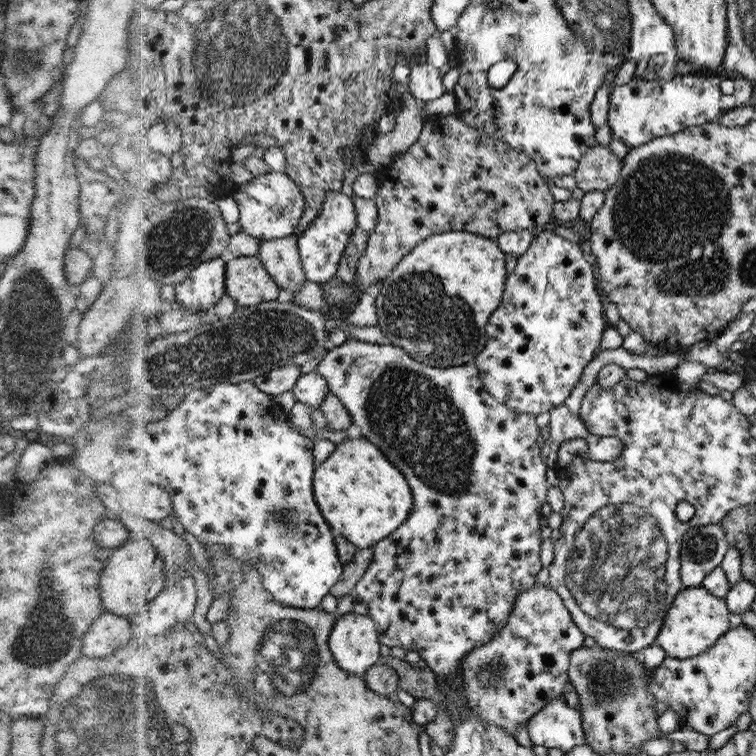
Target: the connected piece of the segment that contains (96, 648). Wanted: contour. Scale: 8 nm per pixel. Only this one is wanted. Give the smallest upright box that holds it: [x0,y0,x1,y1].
[81,610,133,656]

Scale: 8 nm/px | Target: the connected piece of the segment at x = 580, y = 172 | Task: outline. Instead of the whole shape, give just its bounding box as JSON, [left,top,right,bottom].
[573,145,623,193]

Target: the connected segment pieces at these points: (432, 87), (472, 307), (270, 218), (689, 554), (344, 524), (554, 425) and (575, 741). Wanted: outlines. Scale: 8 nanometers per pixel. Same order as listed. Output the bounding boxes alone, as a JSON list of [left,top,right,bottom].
[[408,57,448,101],[376,232,508,368],[234,170,307,242],[680,524,730,588],[315,436,413,549],[548,405,588,466],[526,680,588,754]]

